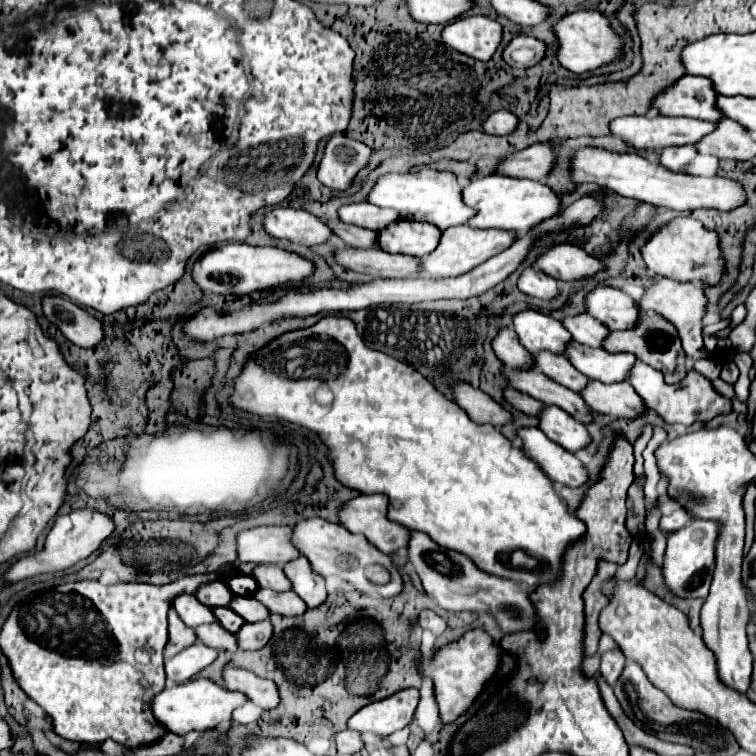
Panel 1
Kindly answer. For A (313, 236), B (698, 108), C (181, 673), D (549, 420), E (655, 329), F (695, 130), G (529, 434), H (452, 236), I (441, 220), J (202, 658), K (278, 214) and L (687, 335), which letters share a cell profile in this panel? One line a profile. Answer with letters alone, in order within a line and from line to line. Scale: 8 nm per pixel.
A K
B
C J
D
E
F
G
H
I
L

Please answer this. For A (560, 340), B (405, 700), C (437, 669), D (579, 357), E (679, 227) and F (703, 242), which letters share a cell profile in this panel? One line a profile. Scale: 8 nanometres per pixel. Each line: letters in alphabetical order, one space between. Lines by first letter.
A
B
C
D
E F

